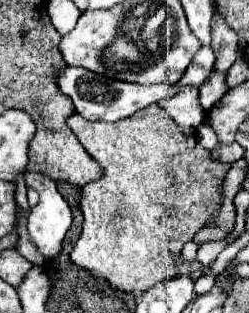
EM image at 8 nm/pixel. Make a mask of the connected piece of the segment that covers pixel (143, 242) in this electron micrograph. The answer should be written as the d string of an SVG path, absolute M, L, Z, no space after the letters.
M156 103L116 123L90 123L78 113L68 117L68 123L76 123L78 141L104 169L102 179L88 183L80 191L84 231L70 259L90 273L104 277L114 289L124 291L144 291L174 277L178 273L176 259L184 243L192 241L196 229L200 229L200 221L208 217L208 209L216 205L224 173L230 165L210 161L210 151L198 145L194 135L188 137Z

